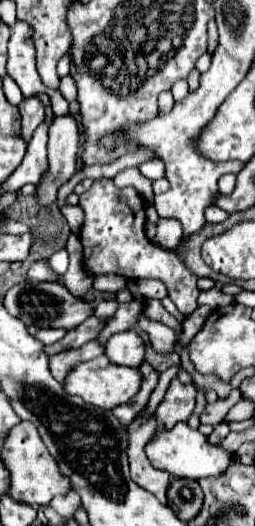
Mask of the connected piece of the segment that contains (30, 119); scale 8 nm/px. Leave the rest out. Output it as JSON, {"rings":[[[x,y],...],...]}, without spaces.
{"rings":[[[31,96],[31,98],[23,98],[21,100],[19,110],[21,110],[21,118],[23,118],[23,132],[21,132],[21,136],[25,140],[31,140],[35,128],[45,118],[45,106],[43,106],[43,102],[37,96]]]}

